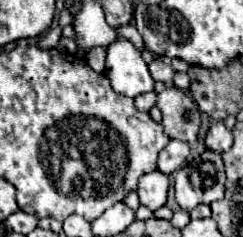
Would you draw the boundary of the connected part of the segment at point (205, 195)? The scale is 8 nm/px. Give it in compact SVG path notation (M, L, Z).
M206 150L202 154L202 160L210 160L218 174L216 174L216 184L212 188L194 188L194 184L190 182L190 176L188 176L188 170L178 170L176 172L176 202L180 204L180 208L184 210L194 210L198 204L210 204L214 200L220 200L224 198L224 182L226 182L226 176L224 176L224 164L222 164L222 158L218 152L212 152L212 150Z

